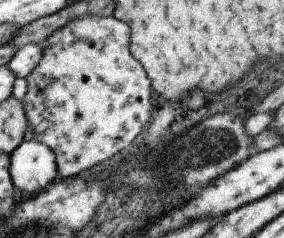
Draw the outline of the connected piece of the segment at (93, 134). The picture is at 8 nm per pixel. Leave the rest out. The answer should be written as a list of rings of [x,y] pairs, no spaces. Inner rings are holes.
[[[81,16],[81,18],[71,20],[63,28],[59,28],[55,34],[51,34],[49,38],[40,44],[42,46],[42,57],[37,66],[30,70],[29,76],[26,78],[28,89],[23,97],[22,105],[28,120],[28,128],[33,130],[34,139],[48,146],[54,152],[59,179],[68,179],[69,177],[77,177],[79,174],[88,173],[93,166],[113,158],[117,152],[127,148],[141,134],[141,130],[151,122],[151,114],[154,112],[151,105],[152,82],[147,76],[143,65],[138,60],[135,60],[135,57],[131,54],[130,38],[129,26],[122,21],[116,20],[114,16]]]

